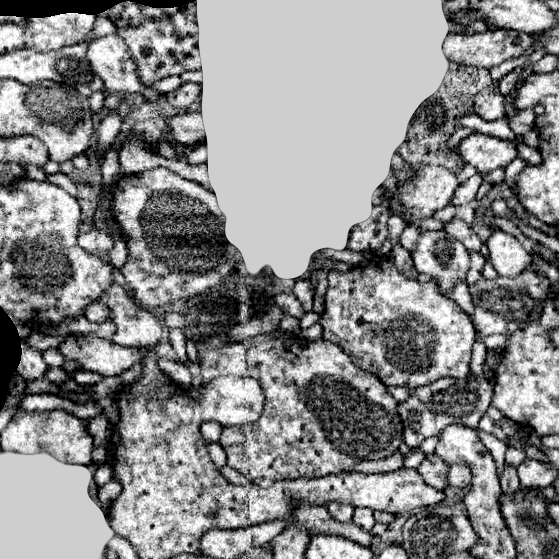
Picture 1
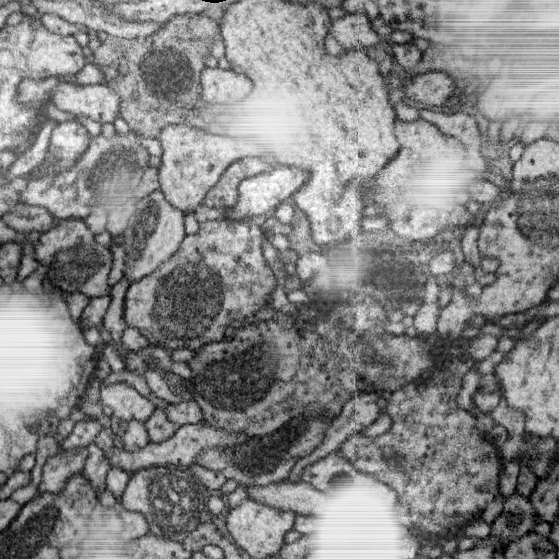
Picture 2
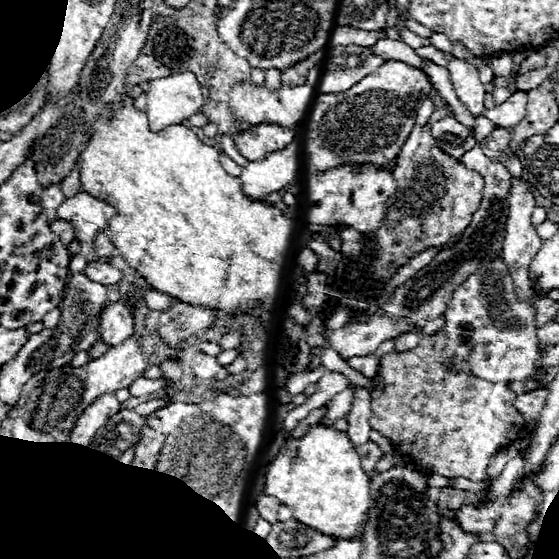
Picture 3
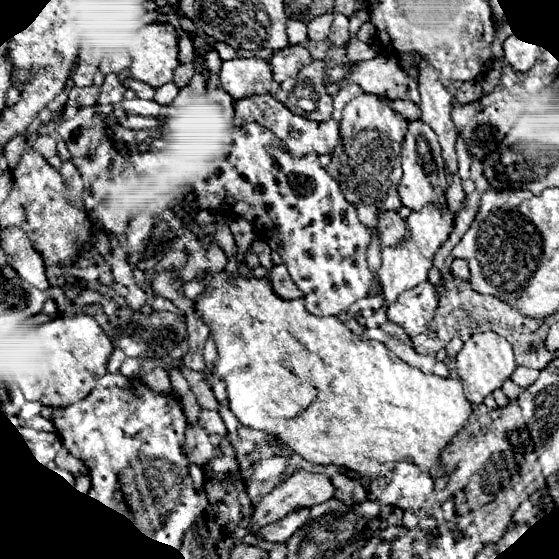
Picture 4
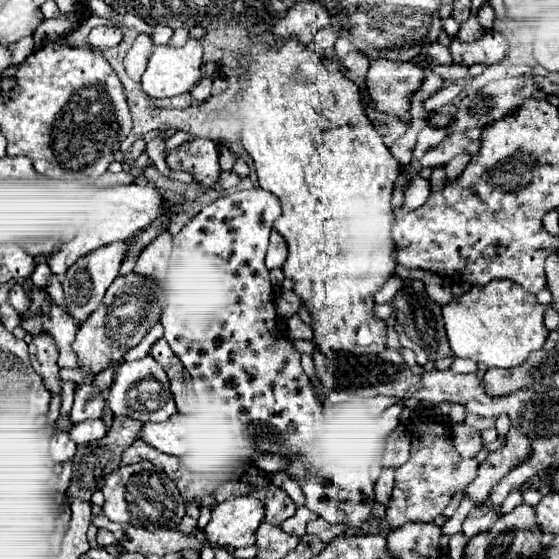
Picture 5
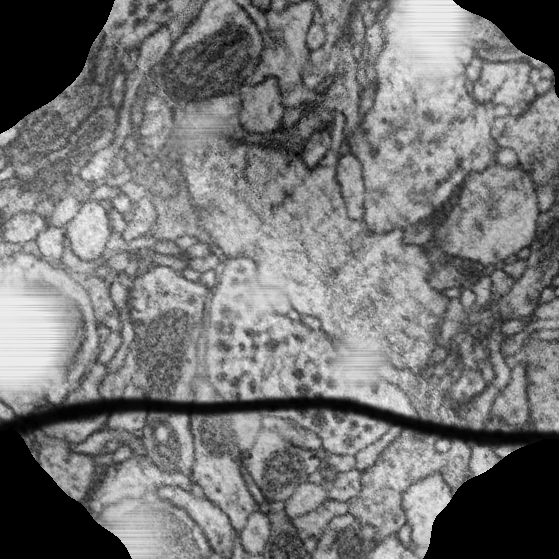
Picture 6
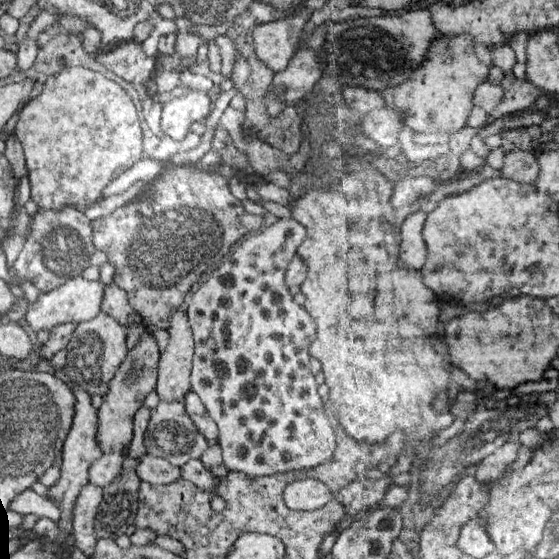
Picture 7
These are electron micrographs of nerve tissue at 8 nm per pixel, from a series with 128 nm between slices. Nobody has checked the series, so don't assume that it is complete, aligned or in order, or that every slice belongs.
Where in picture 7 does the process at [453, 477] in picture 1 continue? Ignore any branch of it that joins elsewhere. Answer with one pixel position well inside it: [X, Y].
[102, 472]

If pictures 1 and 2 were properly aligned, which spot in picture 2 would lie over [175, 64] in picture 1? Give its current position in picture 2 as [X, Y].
[417, 15]

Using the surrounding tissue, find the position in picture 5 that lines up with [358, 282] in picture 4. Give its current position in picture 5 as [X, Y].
[219, 206]

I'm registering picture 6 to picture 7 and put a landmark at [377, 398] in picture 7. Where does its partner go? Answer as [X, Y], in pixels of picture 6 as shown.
[419, 343]

